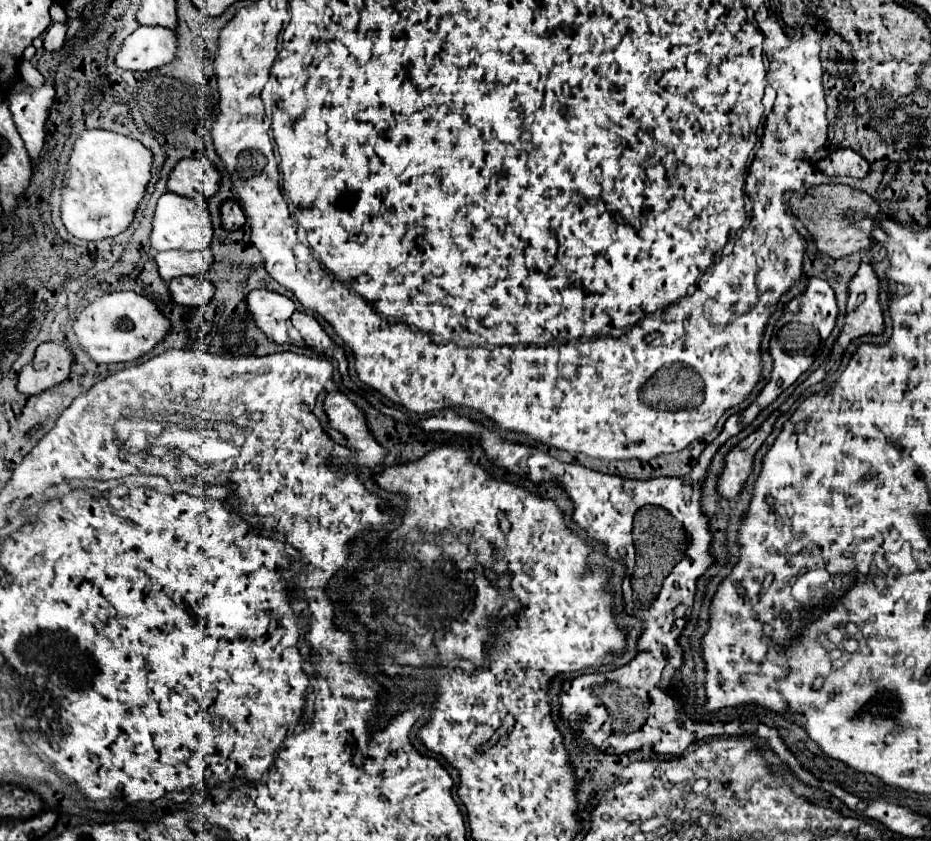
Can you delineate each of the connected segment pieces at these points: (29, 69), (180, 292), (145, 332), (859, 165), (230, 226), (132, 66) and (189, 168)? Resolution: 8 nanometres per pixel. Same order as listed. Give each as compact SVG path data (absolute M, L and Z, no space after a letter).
M23 60L23 62L19 64L19 74L21 74L21 78L23 78L29 86L33 86L33 88L41 88L41 86L45 84L43 74L41 74L37 68L33 68L33 64L27 62L27 60Z
M179 276L169 282L169 290L183 306L205 306L215 294L215 286L205 276Z
M113 292L91 302L75 322L75 334L79 344L89 352L95 362L133 362L151 352L171 330L171 322L159 312L159 308L141 294Z
M835 150L825 160L817 162L819 170L827 176L853 176L853 178L865 178L869 174L869 162L861 158L853 150Z
M227 200L221 206L221 220L225 230L239 230L245 224L245 214L235 200Z
M139 26L121 46L115 64L123 70L149 72L171 64L177 52L177 34L161 26Z
M183 158L175 166L175 170L171 172L169 182L167 182L167 188L171 192L181 194L181 196L187 196L187 198L195 198L197 194L201 194L203 198L211 198L211 196L217 194L219 182L221 182L221 172L215 168L213 162L209 162L207 158Z

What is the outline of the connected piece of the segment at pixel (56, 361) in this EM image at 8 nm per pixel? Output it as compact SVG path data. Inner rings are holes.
M45 342L37 348L33 362L21 370L17 390L27 396L33 396L51 386L57 386L69 376L71 364L73 352L67 348L65 342Z

